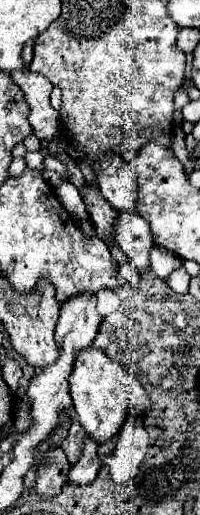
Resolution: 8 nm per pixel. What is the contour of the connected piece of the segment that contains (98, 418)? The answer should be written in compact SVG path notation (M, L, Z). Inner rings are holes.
M87 348L79 352L79 356L75 356L75 364L69 376L69 392L73 398L73 410L77 420L95 440L99 440L99 444L107 442L123 428L131 408L135 410L135 414L145 414L149 410L149 398L141 384L133 380L103 350L97 348Z

